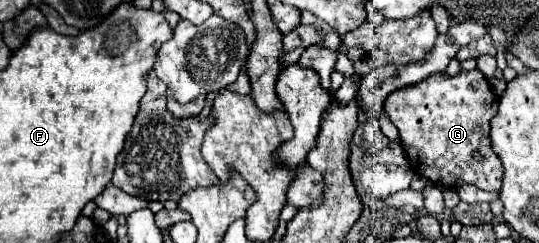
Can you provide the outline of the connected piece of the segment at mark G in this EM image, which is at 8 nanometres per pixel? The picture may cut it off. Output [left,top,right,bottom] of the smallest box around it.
[384,70,502,192]

